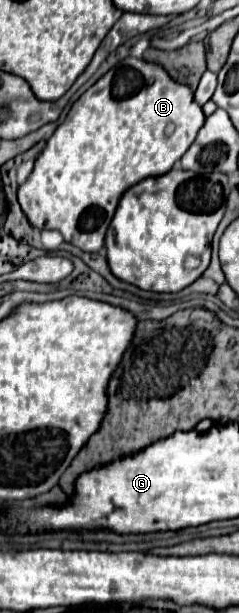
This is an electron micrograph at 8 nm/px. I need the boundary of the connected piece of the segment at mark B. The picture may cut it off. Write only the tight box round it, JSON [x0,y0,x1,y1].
[18,57,204,251]

